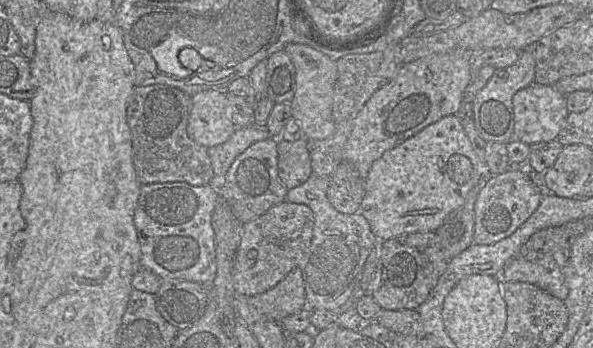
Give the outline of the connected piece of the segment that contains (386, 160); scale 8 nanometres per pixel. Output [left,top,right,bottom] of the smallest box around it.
[359,115,489,241]

